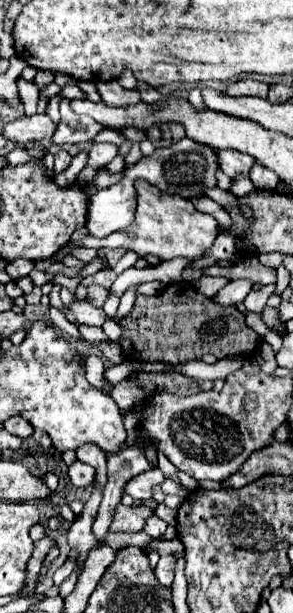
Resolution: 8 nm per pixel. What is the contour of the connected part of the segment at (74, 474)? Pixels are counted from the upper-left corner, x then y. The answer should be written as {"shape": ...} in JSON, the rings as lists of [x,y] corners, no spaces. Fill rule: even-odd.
{"shape":[[[75,461],[71,467],[69,467],[69,479],[75,487],[91,487],[93,485],[93,477],[95,477],[95,469],[81,463],[81,461]]]}

